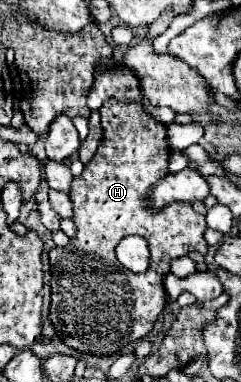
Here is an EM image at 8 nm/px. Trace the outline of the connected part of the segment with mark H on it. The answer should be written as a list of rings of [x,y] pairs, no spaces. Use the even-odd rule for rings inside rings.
[[[107,100],[99,114],[105,130],[103,140],[83,174],[71,182],[69,190],[73,222],[77,226],[75,242],[55,246],[49,252],[49,320],[55,334],[69,348],[81,354],[109,356],[153,330],[153,324],[167,304],[163,276],[169,272],[171,260],[187,256],[189,252],[205,254],[207,242],[203,230],[207,224],[191,204],[173,202],[161,212],[143,208],[143,196],[157,180],[167,176],[171,150],[165,124],[149,116],[143,104],[125,104],[119,100]],[[129,234],[143,236],[149,242],[151,266],[143,274],[135,274],[117,262],[115,246]]]

